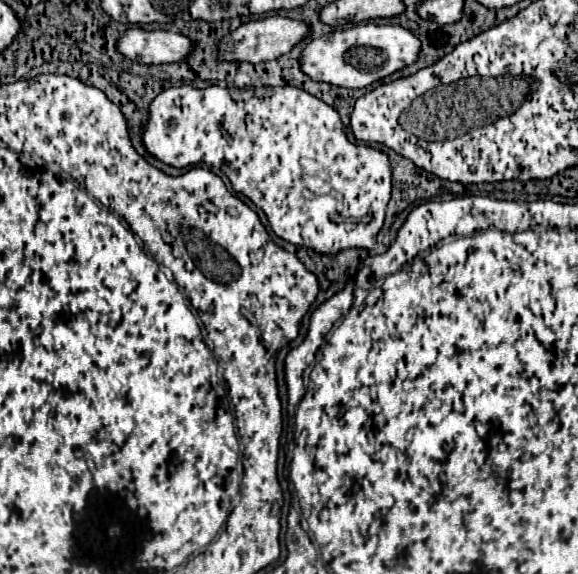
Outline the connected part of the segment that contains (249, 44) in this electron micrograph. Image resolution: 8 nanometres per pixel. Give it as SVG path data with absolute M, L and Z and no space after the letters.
M266 17L256 19L240 25L236 31L226 35L220 41L220 55L226 61L250 61L250 63L262 63L270 59L278 59L284 53L290 53L294 45L298 45L302 39L310 35L310 25L304 21L288 19L288 17Z

